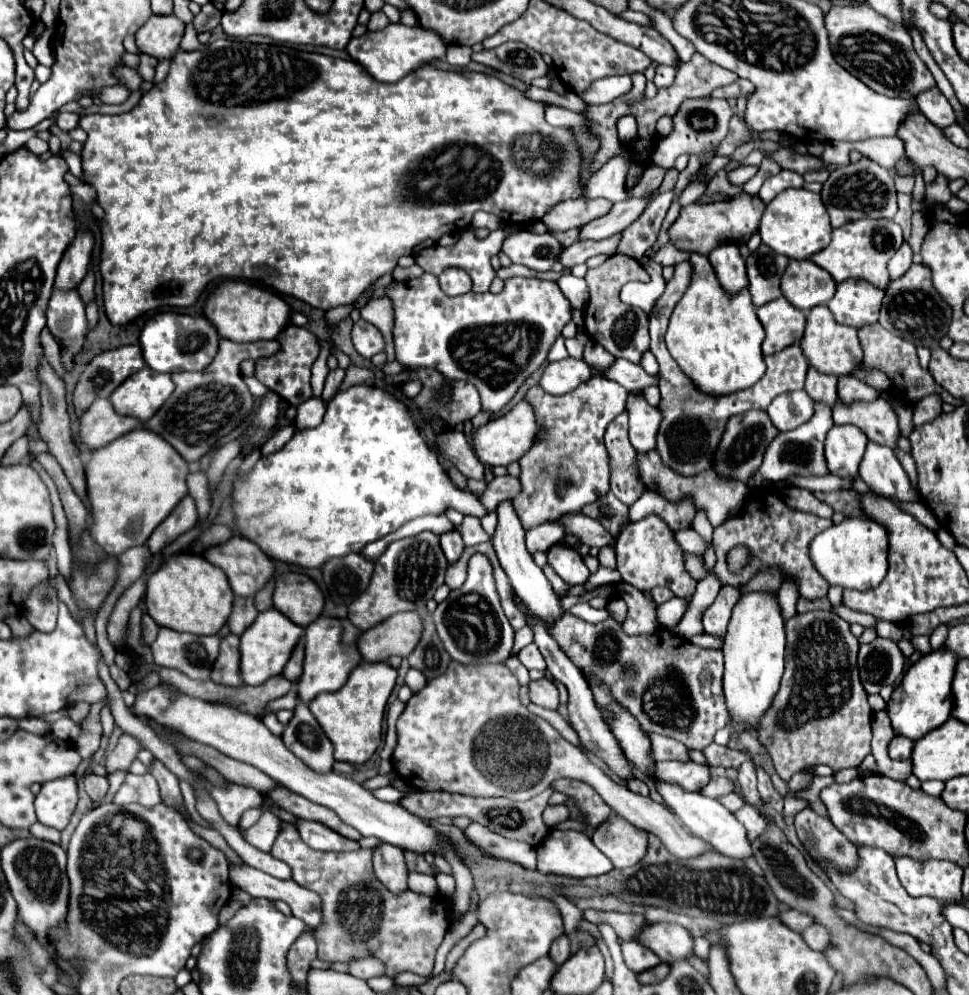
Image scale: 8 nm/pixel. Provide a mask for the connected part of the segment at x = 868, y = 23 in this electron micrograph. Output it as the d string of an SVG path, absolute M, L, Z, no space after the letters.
M834 4L824 18L824 24L836 62L872 90L886 96L914 98L936 84L926 64L914 52L908 28L890 24L890 20L878 16L868 4Z

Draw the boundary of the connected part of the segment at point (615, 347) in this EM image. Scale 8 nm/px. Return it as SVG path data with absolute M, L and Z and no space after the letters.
M614 254L598 268L588 270L586 284L590 288L590 300L588 300L586 310L584 310L584 326L586 326L588 334L592 336L592 340L602 344L612 356L626 358L626 360L638 364L642 354L648 350L648 344L650 344L646 312L642 308L628 306L620 300L622 286L626 282L634 282L634 280L648 282L650 278L648 278L644 266L640 264L640 260L634 260L634 258L622 256L622 254Z

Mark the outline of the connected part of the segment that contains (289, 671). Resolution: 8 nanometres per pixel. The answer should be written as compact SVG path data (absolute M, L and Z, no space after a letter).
M300 640L300 642L296 644L296 648L294 648L288 664L284 666L284 672L282 672L282 674L284 674L286 678L290 678L290 682L294 682L294 684L296 684L298 676L302 674L302 660L304 660L304 640Z

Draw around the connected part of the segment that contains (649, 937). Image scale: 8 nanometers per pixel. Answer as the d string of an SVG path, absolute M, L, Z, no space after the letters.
M650 924L638 942L652 948L666 964L688 960L688 956L694 954L694 938L680 924Z

